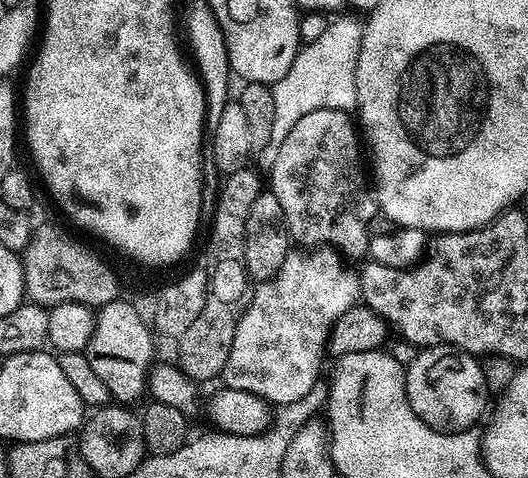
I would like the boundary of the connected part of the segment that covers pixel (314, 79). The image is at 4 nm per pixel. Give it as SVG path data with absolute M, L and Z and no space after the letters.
M337 17L331 20L328 31L321 33L313 43L299 48L292 67L288 67L288 75L284 75L284 79L272 86L276 99L276 116L272 122L270 146L261 154L263 166L273 165L280 143L284 143L288 131L292 131L292 127L296 127L296 123L300 123L304 115L325 109L354 111L358 108L356 63L360 59L364 25L361 20L356 21L352 17Z

